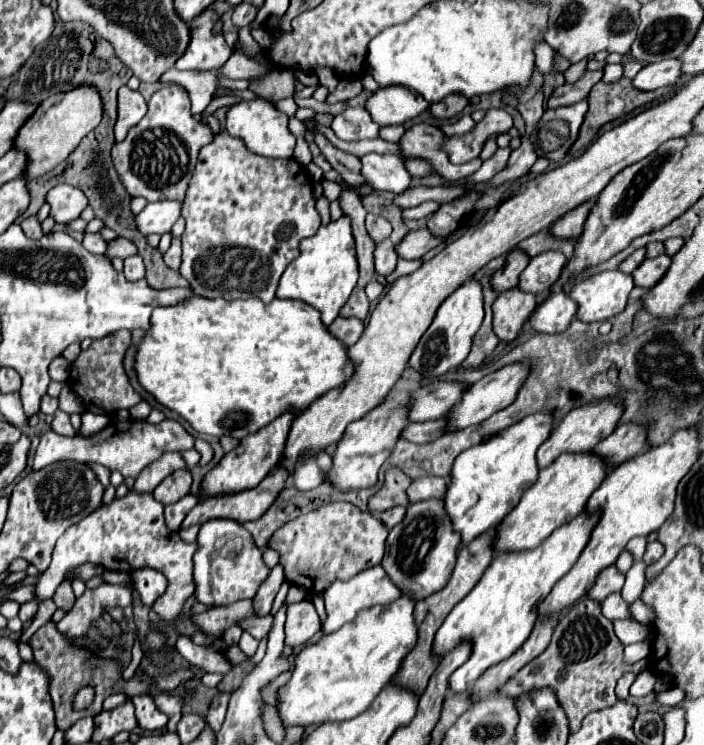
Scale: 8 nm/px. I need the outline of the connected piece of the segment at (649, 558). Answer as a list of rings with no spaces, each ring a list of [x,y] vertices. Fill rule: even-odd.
[[[650,542],[644,554],[644,562],[646,564],[654,564],[656,560],[660,560],[660,556],[664,554],[664,546],[660,542]]]

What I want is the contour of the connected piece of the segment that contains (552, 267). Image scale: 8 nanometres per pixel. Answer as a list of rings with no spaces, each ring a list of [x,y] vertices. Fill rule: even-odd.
[[[548,250],[544,254],[538,254],[530,260],[526,270],[520,274],[518,286],[526,292],[542,296],[558,280],[564,264],[566,264],[566,256],[556,250]]]

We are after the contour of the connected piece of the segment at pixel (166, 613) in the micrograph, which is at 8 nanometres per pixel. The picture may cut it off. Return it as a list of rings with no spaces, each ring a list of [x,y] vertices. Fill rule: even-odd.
[[[128,492],[124,498],[116,498],[112,504],[104,504],[94,514],[88,514],[78,524],[70,526],[56,542],[52,564],[46,570],[44,576],[40,576],[36,584],[36,598],[32,602],[26,602],[20,606],[20,620],[30,622],[36,614],[38,602],[48,598],[48,594],[54,594],[56,586],[62,582],[64,572],[72,566],[94,562],[102,564],[108,570],[120,570],[120,572],[134,572],[136,568],[156,568],[160,570],[168,580],[165,593],[160,596],[152,610],[164,620],[174,624],[180,616],[180,610],[184,602],[194,594],[194,580],[192,580],[192,554],[196,550],[196,544],[186,544],[180,540],[178,534],[166,530],[164,524],[164,504],[154,500],[152,494],[134,494]]]

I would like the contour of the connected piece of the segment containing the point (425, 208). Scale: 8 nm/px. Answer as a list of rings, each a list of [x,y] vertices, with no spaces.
[[[426,201],[420,204],[419,206],[404,209],[402,213],[402,217],[404,220],[406,219],[420,219],[432,215],[440,205],[435,201]]]

